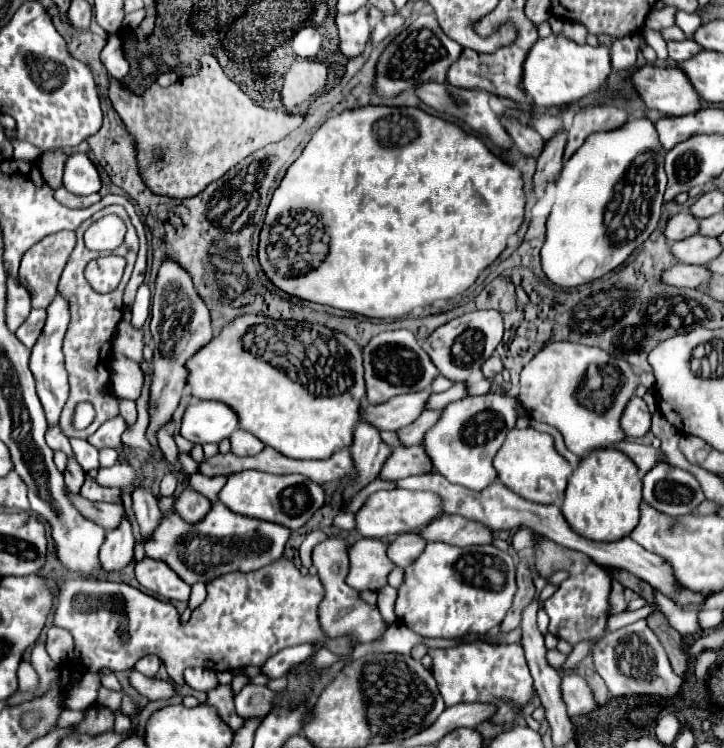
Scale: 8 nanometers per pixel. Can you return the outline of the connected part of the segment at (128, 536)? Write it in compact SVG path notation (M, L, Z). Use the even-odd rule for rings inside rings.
M125 512L121 524L113 530L107 530L105 542L99 548L99 560L103 568L107 572L125 568L133 560L133 546L135 546L135 538L133 538L131 522Z

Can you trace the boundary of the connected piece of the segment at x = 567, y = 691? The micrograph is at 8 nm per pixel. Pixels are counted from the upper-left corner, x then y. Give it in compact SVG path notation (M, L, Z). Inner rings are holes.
M577 674L563 676L563 680L561 680L561 698L565 702L565 708L567 708L569 716L583 716L583 714L591 712L593 708L597 708L597 702L593 698L591 688Z

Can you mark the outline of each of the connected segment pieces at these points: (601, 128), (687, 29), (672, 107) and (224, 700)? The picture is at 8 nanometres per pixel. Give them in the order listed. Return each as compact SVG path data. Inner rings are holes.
M587 104L581 106L571 122L569 138L565 146L565 160L573 156L573 152L585 142L585 138L593 132L609 132L627 122L627 112L613 104Z
M677 12L677 22L675 22L687 36L691 36L699 26L701 26L701 16L699 14L687 14L687 12Z
M647 64L637 68L629 82L645 106L661 114L683 116L701 108L701 98L697 98L679 68Z
M221 684L221 686L217 686L217 690L209 690L209 692L207 692L207 704L217 710L219 718L221 718L231 730L237 730L237 726L241 726L243 718L235 712L231 686L223 686L223 684Z

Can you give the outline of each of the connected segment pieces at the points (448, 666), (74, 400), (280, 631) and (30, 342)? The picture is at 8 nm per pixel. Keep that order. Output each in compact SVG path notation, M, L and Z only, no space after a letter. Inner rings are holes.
M475 642L447 650L429 650L429 656L433 658L433 676L445 706L453 706L457 702L493 702L497 706L497 714L491 720L505 724L515 718L515 710L505 702L505 698L523 708L533 696L533 678L529 674L521 644L491 646L487 642Z
M107 206L103 210L99 210L95 216L91 216L89 220L85 220L79 230L77 230L77 246L75 250L71 252L69 260L67 260L67 266L63 270L63 276L61 276L61 282L59 282L59 288L61 288L61 294L65 294L65 298L69 298L69 304L71 304L71 322L69 322L69 328L67 328L67 334L65 334L65 340L63 340L63 354L65 354L65 368L69 372L69 386L71 386L71 392L69 392L69 400L61 412L61 430L65 436L69 438L89 438L97 428L99 424L103 424L105 420L113 418L119 414L117 406L117 398L111 396L107 392L107 386L109 386L109 362L111 362L111 338L115 336L115 330L117 330L117 324L121 320L121 312L123 312L123 288L129 280L129 274L133 272L133 264L135 264L135 256L137 256L137 250L139 250L139 238L137 238L137 232L133 228L133 224L129 222L129 216L125 214L125 208L121 206ZM107 214L117 214L121 220L125 220L125 226L127 226L127 234L125 234L125 242L117 248L117 250L111 250L111 252L91 252L83 246L83 232L99 218L107 216ZM105 254L115 254L115 256L123 256L127 260L127 266L125 266L125 274L119 282L119 286L107 294L99 294L91 288L91 284L85 280L83 272L85 272L85 266L89 264L89 260L93 258L99 258L99 256L105 256ZM79 402L91 402L95 406L95 422L87 428L87 430L75 430L71 420L73 420L73 414L75 414L75 406Z
M279 558L277 562L249 574L225 574L207 584L207 598L205 602L191 612L187 622L181 622L181 614L177 608L167 608L167 602L161 602L129 584L123 582L107 582L107 580L65 580L59 584L57 608L55 608L55 626L65 628L71 632L75 640L75 662L85 668L87 672L99 672L109 668L111 672L131 670L141 656L155 654L167 668L169 678L179 688L183 686L183 670L191 666L205 666L213 672L223 670L237 670L245 666L261 666L267 658L277 654L283 648L297 646L303 642L325 640L327 648L335 654L349 654L351 640L337 638L327 640L317 622L317 606L321 600L321 582L317 576L303 576L295 564L287 558ZM269 578L269 584L263 580Z
M43 308L41 310L31 310L27 320L15 332L19 342L23 342L27 348L33 348L41 330L43 330L43 326L45 326L45 318L47 318L47 314L45 314Z

